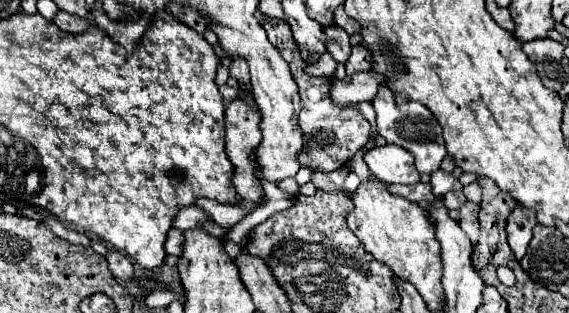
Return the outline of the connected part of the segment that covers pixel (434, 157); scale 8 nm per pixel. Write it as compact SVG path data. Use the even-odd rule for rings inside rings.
M379 87L379 93L373 99L373 107L377 111L377 131L387 143L407 149L415 157L415 167L419 173L433 173L439 169L443 157L447 155L447 149L443 141L443 129L427 107L417 101L397 105L395 93L389 87Z

